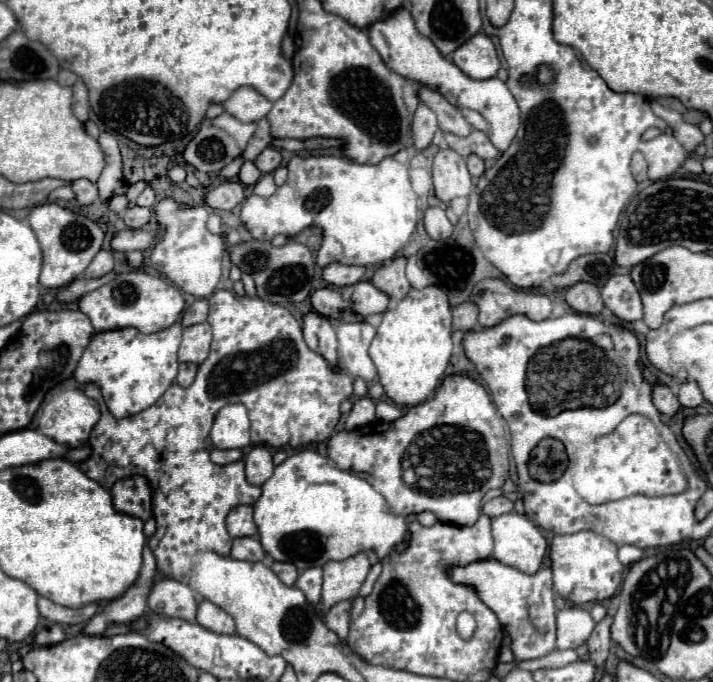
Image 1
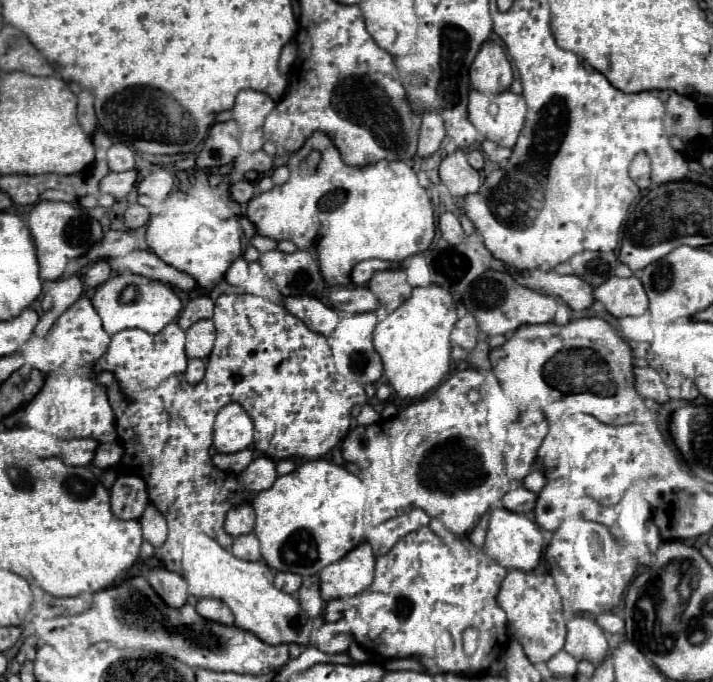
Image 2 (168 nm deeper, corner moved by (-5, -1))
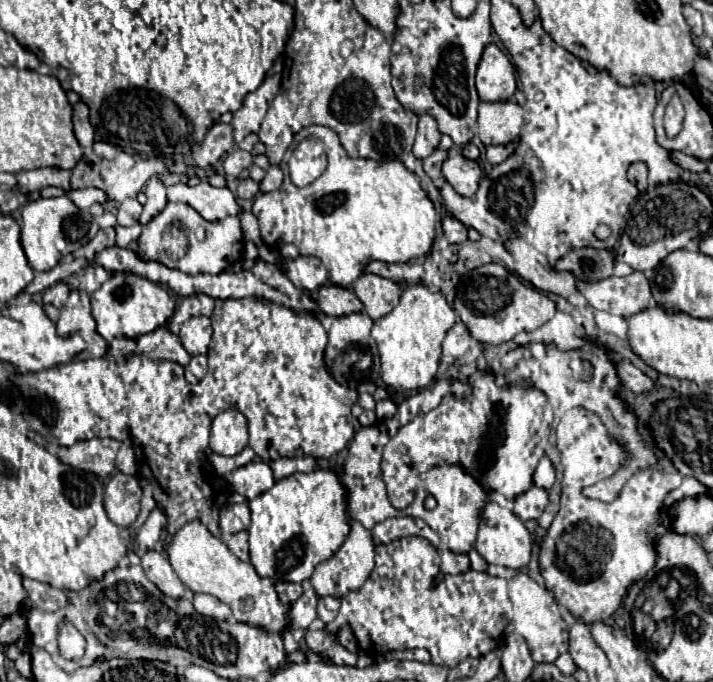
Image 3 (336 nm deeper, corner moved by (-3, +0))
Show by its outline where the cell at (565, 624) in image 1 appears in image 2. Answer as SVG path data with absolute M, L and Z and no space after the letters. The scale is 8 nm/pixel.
M574 615L566 621L566 645L564 649L578 659L602 661L608 653L606 633L596 625L590 615Z

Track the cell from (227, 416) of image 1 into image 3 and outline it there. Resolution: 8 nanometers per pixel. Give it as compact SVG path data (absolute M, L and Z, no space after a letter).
M236 410L220 412L212 420L210 430L210 450L222 456L236 456L248 446L246 420Z

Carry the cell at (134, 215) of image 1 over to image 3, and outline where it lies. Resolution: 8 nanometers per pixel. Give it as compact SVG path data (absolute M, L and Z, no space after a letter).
M130 198L130 200L124 200L122 204L118 204L118 216L116 218L118 218L120 226L132 226L138 222L140 214L142 214L140 202Z

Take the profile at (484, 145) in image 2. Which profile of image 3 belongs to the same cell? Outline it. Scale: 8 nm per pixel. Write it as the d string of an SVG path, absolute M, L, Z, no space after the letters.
M510 144L508 148L506 148L506 146L488 146L488 148L486 148L486 158L488 158L490 164L500 164L500 162L504 162L514 150L516 150L516 144Z

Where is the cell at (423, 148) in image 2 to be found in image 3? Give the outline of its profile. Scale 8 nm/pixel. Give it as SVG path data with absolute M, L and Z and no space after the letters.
M422 114L418 120L418 132L416 132L416 140L414 140L414 156L416 158L426 158L430 156L438 144L440 144L440 130L436 128L436 120L432 120L432 116Z

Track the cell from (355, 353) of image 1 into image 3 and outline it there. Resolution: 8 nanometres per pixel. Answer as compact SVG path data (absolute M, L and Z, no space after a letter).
M354 312L332 320L332 326L328 330L328 348L324 354L324 362L338 384L358 388L360 384L374 382L378 378L378 356L370 352L370 328L372 320L364 312Z

